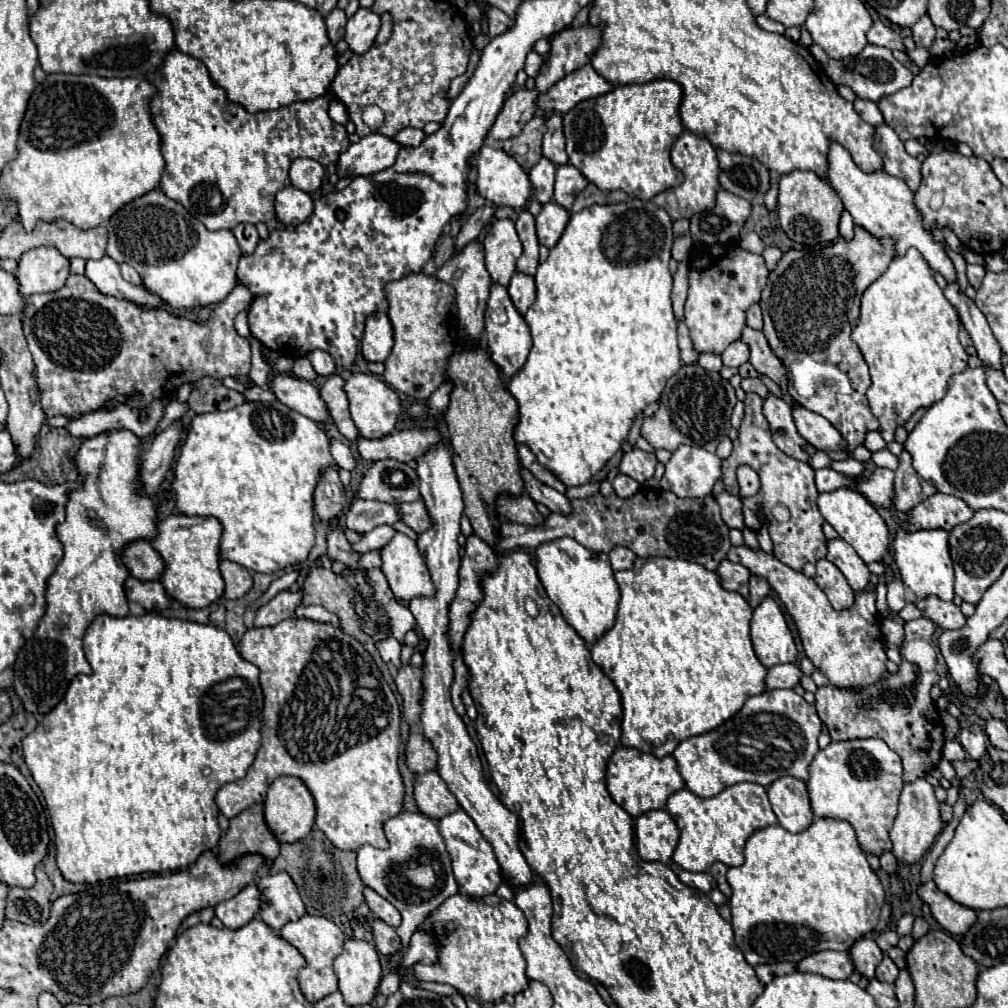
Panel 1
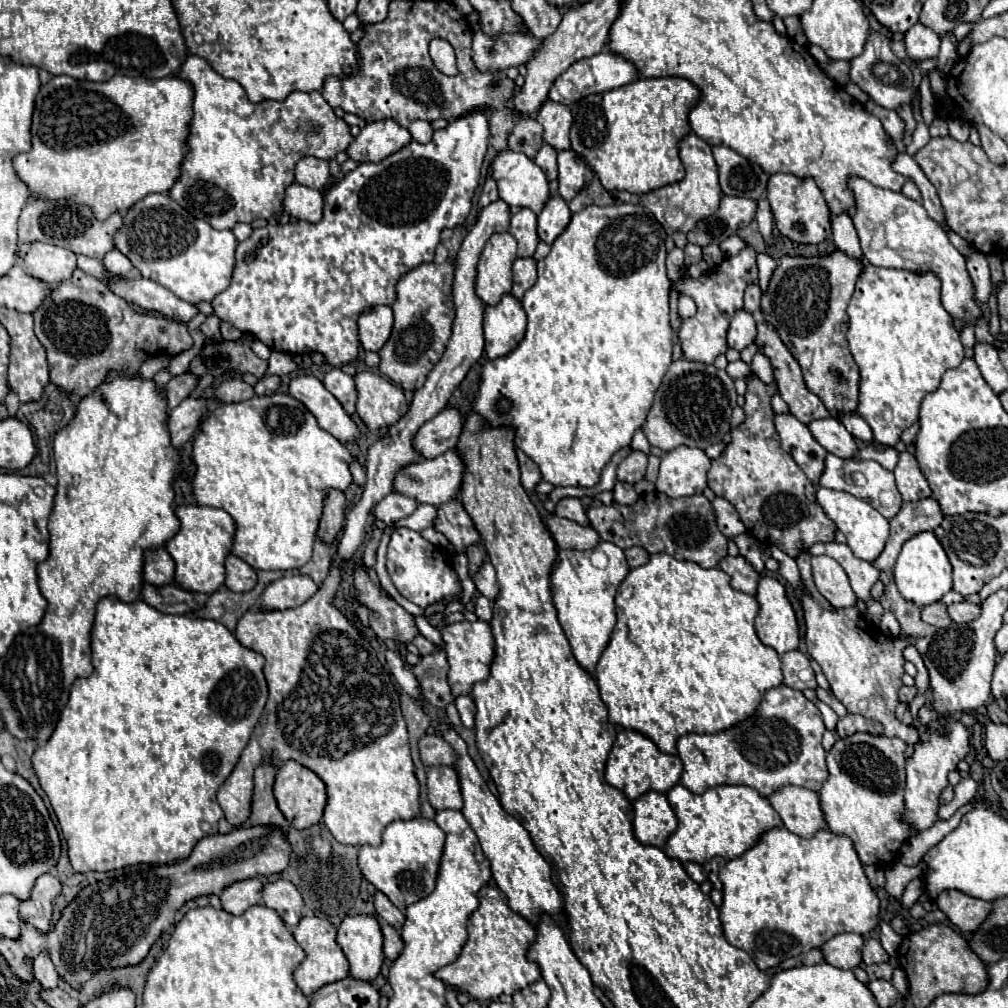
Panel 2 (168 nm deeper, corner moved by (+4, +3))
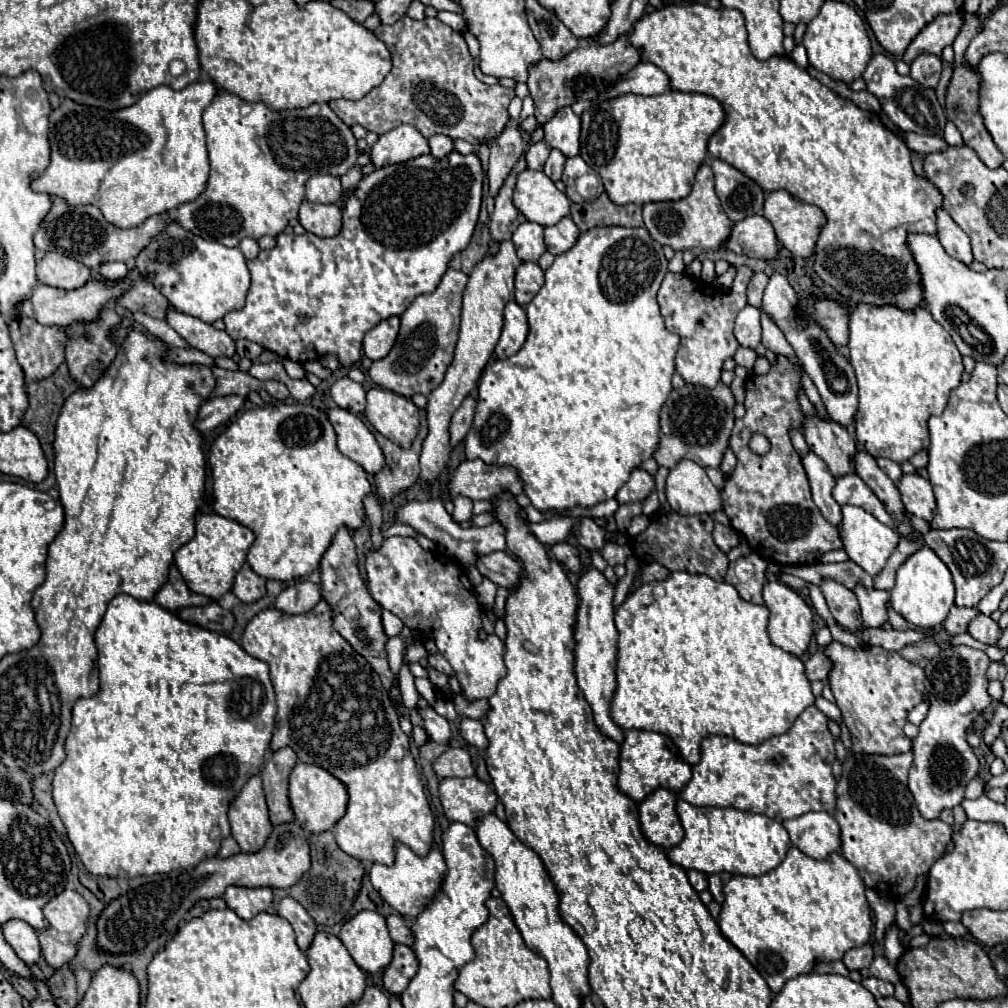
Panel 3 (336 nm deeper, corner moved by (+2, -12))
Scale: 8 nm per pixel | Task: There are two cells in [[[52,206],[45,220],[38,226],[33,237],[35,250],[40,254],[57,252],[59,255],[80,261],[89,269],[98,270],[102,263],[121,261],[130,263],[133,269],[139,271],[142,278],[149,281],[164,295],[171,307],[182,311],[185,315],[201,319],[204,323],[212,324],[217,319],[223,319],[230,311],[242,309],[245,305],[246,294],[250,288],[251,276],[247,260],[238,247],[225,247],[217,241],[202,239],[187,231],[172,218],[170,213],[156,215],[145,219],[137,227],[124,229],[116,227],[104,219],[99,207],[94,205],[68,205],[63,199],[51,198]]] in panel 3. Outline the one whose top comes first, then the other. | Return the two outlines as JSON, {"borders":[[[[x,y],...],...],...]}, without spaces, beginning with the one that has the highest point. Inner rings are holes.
{"borders":[[[[58,197],[51,198],[51,201],[50,211],[33,237],[35,250],[40,254],[57,252],[95,270],[98,270],[102,263],[113,261],[132,264],[138,253],[148,246],[152,237],[162,232],[164,224],[172,220],[170,213],[165,213],[149,217],[137,227],[124,229],[109,223],[104,219],[100,208],[94,205],[71,206]]],[[[175,218],[152,237],[131,267],[152,283],[171,307],[209,324],[223,319],[230,311],[242,309],[251,283],[247,260],[238,247],[225,247],[217,241],[202,239],[184,229]]]]}

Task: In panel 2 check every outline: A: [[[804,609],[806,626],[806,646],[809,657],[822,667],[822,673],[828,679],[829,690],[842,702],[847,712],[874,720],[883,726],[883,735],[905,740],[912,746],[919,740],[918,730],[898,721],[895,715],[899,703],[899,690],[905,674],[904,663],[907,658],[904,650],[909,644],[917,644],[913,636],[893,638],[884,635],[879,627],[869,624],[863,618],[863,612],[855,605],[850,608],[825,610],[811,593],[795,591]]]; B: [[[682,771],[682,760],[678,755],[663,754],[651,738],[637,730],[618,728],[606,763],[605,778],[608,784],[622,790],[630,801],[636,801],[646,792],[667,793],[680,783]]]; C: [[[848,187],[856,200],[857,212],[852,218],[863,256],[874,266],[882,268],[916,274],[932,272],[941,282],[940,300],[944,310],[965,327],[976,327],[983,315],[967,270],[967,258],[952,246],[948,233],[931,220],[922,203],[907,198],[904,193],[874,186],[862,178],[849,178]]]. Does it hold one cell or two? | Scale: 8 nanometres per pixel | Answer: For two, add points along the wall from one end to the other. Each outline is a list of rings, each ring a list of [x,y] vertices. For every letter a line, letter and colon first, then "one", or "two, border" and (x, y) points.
A: one
B: one
C: one

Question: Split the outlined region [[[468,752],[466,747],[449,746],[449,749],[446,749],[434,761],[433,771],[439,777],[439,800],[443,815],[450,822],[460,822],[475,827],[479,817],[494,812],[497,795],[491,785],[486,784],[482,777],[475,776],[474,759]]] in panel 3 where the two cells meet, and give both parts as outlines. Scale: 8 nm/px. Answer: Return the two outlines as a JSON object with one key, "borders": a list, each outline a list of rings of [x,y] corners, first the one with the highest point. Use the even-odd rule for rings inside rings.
{"borders":[[[[449,746],[449,749],[441,753],[433,763],[433,771],[439,780],[475,776],[474,759],[468,752],[466,747]]],[[[482,777],[444,778],[439,780],[439,800],[450,822],[475,827],[479,817],[494,812],[497,795]]]]}

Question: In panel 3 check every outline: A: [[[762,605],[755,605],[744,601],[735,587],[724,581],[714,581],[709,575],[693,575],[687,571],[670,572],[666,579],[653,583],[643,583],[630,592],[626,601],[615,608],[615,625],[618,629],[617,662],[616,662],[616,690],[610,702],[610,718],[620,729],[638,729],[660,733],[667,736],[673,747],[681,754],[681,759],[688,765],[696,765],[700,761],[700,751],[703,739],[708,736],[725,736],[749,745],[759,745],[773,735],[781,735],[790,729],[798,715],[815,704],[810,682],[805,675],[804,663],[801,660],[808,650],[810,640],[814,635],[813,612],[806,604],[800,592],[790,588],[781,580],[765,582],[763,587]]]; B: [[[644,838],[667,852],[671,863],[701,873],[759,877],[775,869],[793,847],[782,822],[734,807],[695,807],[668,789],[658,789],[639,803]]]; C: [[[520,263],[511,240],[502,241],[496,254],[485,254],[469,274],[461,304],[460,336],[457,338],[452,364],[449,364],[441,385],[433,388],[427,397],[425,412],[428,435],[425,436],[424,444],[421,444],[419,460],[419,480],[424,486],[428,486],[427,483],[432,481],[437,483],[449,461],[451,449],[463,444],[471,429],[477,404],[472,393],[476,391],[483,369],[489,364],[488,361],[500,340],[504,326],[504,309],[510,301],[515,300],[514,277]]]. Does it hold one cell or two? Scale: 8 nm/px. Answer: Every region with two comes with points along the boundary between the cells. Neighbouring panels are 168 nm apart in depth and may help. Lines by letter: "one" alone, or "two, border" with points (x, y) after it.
A: two, border (764, 604), (768, 610), (766, 631), (769, 641), (800, 658)
B: two, border (678, 797), (675, 802), (675, 812), (683, 829), (683, 836), (674, 846), (666, 851)
C: two, border (471, 395), (469, 394), (451, 415), (447, 427), (451, 448)

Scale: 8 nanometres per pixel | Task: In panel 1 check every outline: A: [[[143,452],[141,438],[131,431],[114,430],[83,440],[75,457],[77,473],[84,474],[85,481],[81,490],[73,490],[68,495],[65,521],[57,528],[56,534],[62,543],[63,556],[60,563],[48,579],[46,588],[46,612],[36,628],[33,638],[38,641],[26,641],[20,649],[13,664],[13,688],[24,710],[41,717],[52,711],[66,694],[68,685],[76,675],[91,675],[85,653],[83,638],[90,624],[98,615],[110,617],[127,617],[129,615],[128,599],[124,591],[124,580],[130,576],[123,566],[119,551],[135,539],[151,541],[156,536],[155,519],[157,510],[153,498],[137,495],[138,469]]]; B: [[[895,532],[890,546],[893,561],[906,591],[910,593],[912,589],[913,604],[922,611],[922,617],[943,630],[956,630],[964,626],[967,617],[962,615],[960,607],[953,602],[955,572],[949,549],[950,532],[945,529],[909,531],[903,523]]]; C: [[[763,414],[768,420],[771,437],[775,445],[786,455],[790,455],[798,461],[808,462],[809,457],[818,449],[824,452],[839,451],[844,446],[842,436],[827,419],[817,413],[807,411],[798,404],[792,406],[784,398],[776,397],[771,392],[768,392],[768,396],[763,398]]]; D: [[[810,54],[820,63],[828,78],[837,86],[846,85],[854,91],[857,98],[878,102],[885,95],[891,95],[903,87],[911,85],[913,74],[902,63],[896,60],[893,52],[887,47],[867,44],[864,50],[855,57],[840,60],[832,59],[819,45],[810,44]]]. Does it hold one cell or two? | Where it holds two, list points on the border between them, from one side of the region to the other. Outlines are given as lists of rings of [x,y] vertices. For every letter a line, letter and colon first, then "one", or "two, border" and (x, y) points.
A: one
B: two, border (912, 597), (915, 595), (933, 594), (944, 600), (952, 601)
C: two, border (792, 406), (791, 417), (795, 429), (817, 449)
D: one

